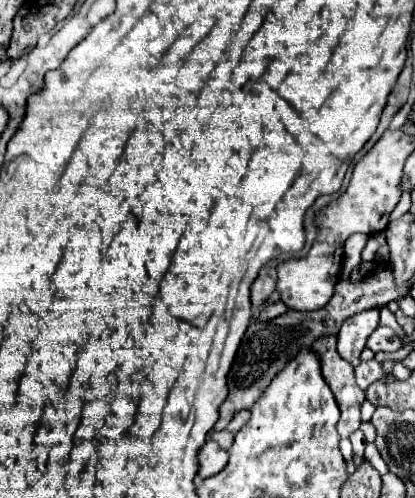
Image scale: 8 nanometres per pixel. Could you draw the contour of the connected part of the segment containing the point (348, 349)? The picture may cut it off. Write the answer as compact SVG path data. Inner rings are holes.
M380 309L360 311L354 317L348 317L338 333L338 353L352 365L360 363L360 353L366 347L366 339L378 327Z

